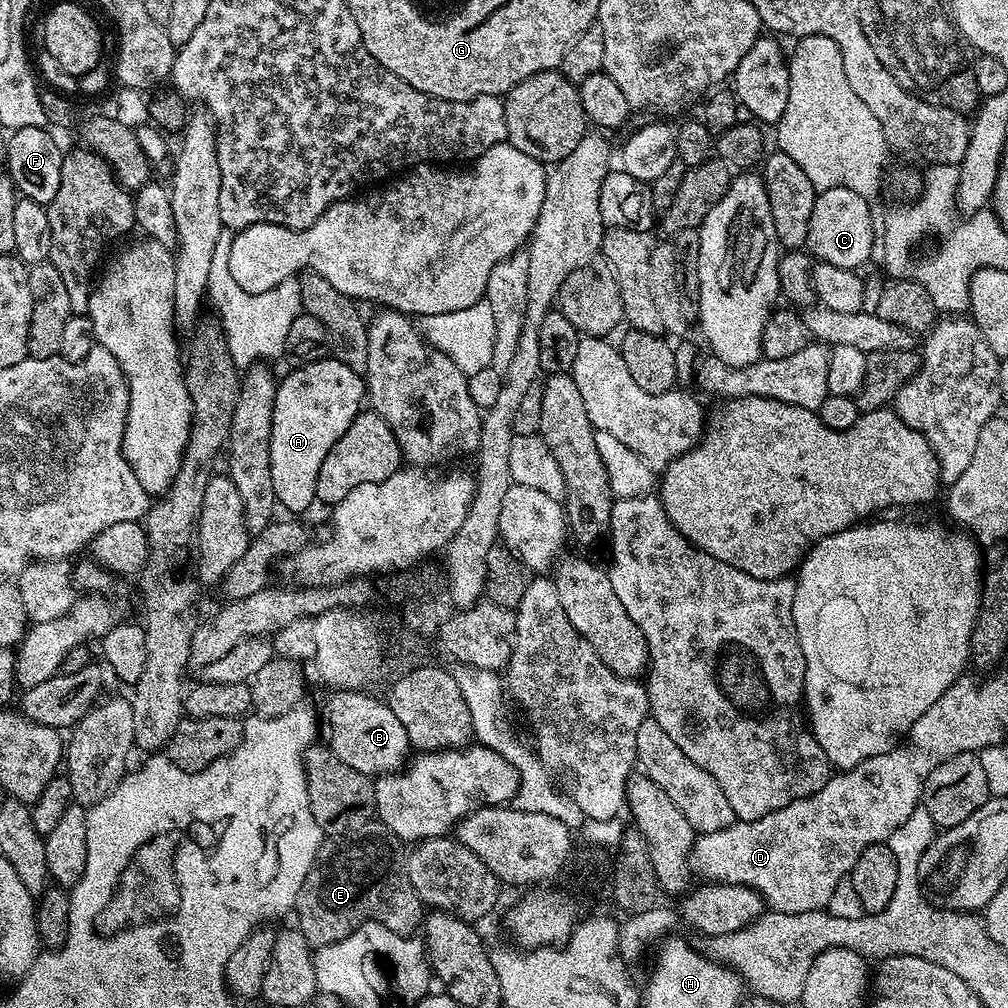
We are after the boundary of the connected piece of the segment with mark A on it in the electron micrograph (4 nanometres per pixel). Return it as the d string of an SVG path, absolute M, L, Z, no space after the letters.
M335 358L302 364L291 370L293 372L285 380L283 377L276 386L270 430L270 479L274 482L277 505L288 511L285 513L296 514L292 512L304 512L311 504L317 503L318 470L322 470L322 461L326 454L330 454L334 442L350 430L350 422L354 422L356 415L362 411L366 400L366 380L361 373L350 370L350 366Z

